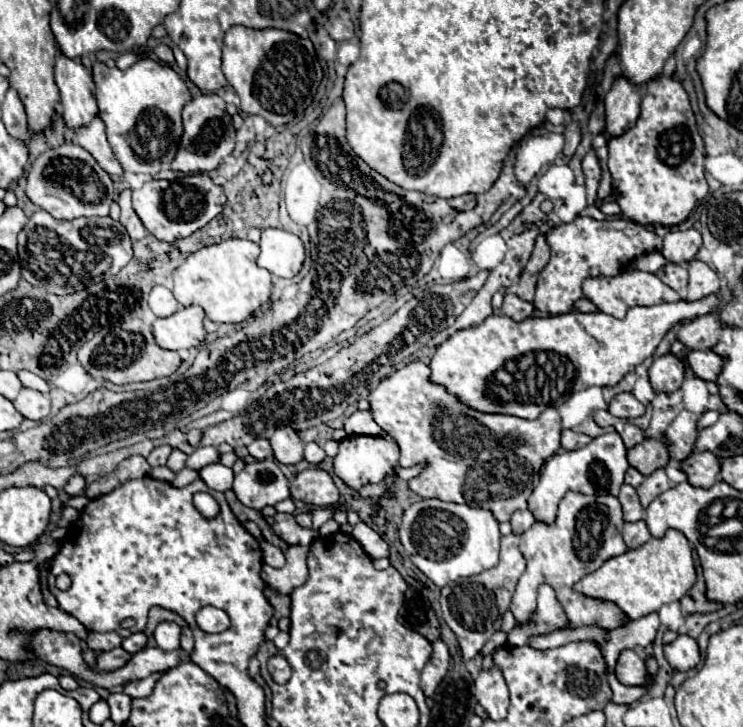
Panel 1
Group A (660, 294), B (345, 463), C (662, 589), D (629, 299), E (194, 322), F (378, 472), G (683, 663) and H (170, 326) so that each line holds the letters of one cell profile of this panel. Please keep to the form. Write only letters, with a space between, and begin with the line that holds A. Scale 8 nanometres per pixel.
A D
B F
C
E H
G

